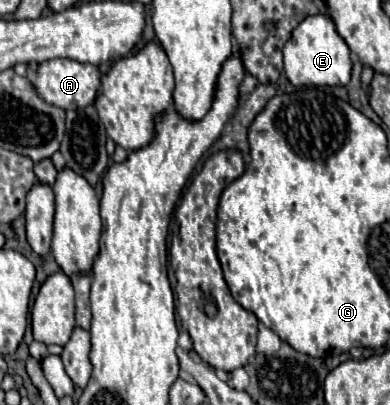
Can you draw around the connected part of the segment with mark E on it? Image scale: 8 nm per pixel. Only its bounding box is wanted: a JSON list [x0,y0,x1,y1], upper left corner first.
[284,16,350,86]

